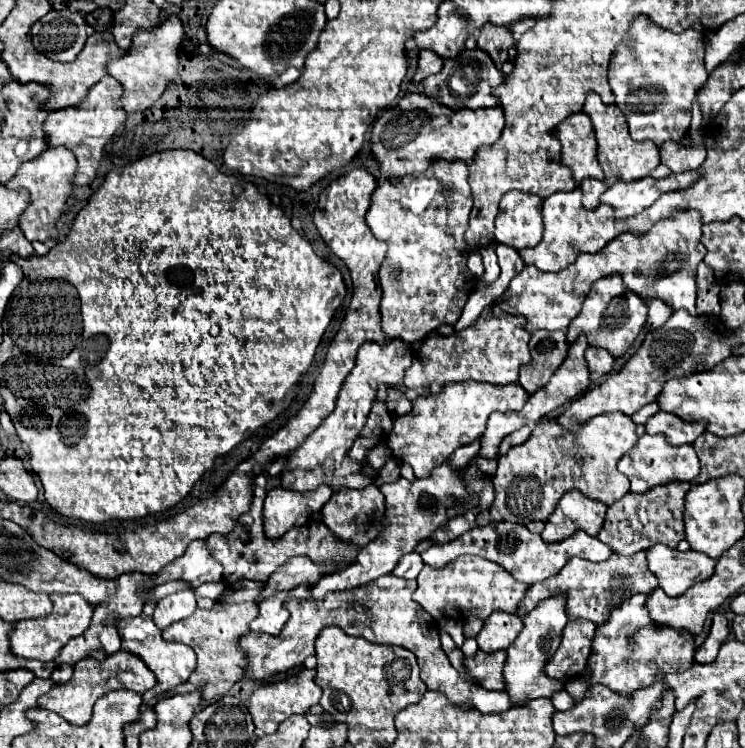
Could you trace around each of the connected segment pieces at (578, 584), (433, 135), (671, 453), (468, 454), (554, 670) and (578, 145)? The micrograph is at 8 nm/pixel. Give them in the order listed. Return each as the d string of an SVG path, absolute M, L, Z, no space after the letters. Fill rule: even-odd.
M645 551L641 555L631 555L631 557L613 553L607 561L601 561L601 563L589 563L585 559L569 559L569 563L557 575L553 575L553 579L545 579L541 583L529 585L529 591L523 603L519 603L517 607L517 617L523 619L533 607L537 607L539 601L565 593L567 595L567 605L565 605L567 617L587 619L599 627L609 619L611 609L619 607L625 599L637 593L649 595L655 587L657 587L657 577L653 577L653 573L647 571Z
M411 93L401 97L395 105L387 107L371 129L371 153L379 163L379 171L391 183L413 171L425 171L433 161L473 161L477 147L495 143L503 131L503 111L499 107L477 111L449 111L437 107L433 99Z
M643 435L637 445L619 461L619 471L625 473L631 481L633 493L647 493L657 485L673 483L673 481L693 481L699 475L699 459L693 445L673 447L665 441L663 435Z
M480 438L476 439L472 444L460 447L449 458L448 462L455 469L466 466L479 452Z
M569 621L563 631L563 639L555 657L551 657L551 661L545 665L545 673L549 677L557 677L565 681L573 679L587 665L593 637L595 637L593 623Z
M571 115L553 131L553 135L557 135L557 139L561 141L561 163L571 167L575 183L581 185L585 177L603 179L603 171L597 161L595 131L589 115Z

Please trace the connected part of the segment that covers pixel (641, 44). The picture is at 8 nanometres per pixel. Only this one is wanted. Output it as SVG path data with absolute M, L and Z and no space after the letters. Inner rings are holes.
M639 15L631 23L629 37L637 43L637 49L621 45L609 65L615 105L625 113L629 133L635 141L679 141L689 131L693 101L707 81L703 63L705 48L700 34L691 28L679 34L661 31L645 15Z

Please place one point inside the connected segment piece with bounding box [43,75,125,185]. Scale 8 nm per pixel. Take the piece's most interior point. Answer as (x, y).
(84, 130)

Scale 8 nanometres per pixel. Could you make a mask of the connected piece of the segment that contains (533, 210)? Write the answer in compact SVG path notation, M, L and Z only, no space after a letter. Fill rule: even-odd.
M509 191L501 197L495 237L497 243L525 249L535 247L541 241L543 221L541 221L543 199L531 193Z

